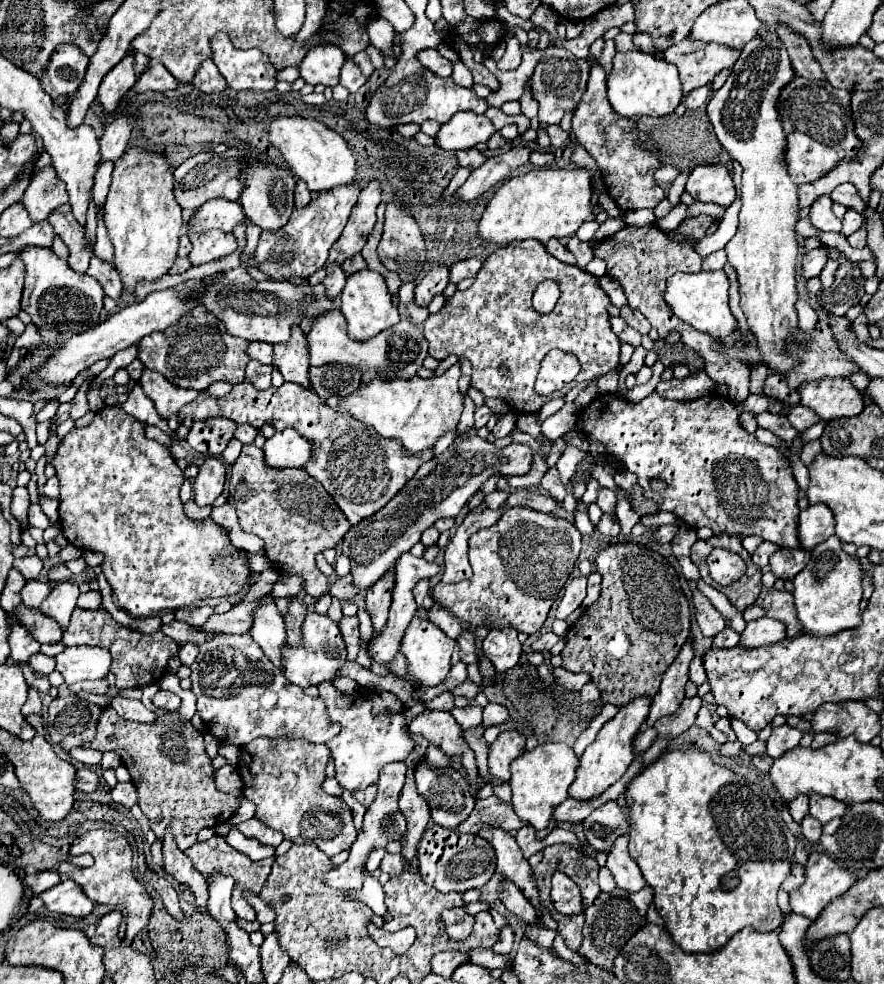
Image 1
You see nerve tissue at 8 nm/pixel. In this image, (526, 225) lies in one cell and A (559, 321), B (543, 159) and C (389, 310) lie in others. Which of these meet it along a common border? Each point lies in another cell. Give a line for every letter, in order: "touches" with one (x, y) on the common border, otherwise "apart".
A: touches (524, 239)
B: touches (547, 165)
C: apart

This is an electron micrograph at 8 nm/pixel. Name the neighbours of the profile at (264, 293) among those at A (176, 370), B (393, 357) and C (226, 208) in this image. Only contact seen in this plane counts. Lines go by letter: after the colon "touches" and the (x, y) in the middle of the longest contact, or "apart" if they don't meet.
A: touches (223, 323)
B: touches (325, 312)
C: apart

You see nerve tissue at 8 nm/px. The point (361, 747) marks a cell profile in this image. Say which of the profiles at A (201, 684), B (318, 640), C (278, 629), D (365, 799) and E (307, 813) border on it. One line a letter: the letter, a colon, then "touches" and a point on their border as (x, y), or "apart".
A: touches (330, 719)
B: touches (325, 681)
C: apart
D: touches (364, 788)
E: touches (328, 750)

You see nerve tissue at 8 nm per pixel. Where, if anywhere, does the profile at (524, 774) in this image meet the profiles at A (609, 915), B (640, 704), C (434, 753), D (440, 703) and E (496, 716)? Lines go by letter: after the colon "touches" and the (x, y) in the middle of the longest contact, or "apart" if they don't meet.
A: apart
B: touches (574, 779)
C: apart
D: apart
E: apart

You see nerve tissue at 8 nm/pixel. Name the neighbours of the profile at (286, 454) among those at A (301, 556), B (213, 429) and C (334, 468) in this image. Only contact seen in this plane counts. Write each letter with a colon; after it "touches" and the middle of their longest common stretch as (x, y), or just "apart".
A: touches (275, 466)
B: apart
C: touches (304, 436)

